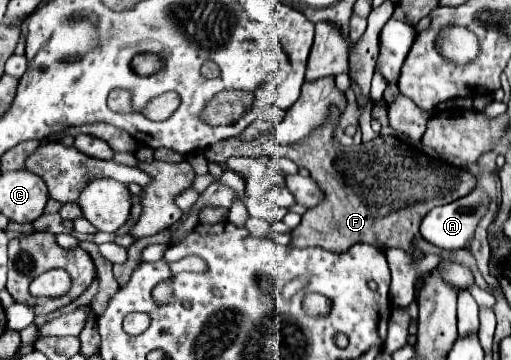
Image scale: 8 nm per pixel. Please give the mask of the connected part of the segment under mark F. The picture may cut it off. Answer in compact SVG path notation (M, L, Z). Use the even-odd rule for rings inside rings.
M331 107L327 121L315 127L309 137L293 145L281 146L275 141L273 131L267 131L257 135L253 141L245 141L241 137L219 141L207 147L205 155L211 161L227 161L233 155L269 155L273 159L281 156L311 173L325 191L325 199L317 207L309 209L301 223L291 231L293 247L321 247L333 253L343 253L355 243L373 243L377 249L399 247L419 261L423 251L415 241L421 239L419 225L423 217L433 207L453 203L473 191L477 183L475 175L467 169L457 169L443 159L429 157L395 135L391 135L391 143L379 135L369 143L341 147L333 141L337 115L337 107Z

